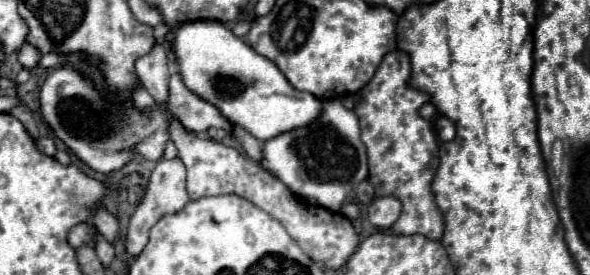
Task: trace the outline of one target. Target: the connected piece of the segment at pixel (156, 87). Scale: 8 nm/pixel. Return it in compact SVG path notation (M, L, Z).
M155 44L153 50L135 60L135 72L141 86L155 98L159 106L165 106L167 100L167 82L169 82L169 66L167 52L161 44Z

